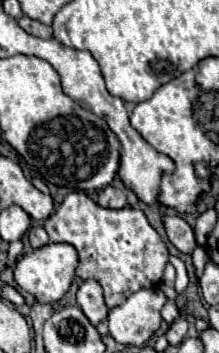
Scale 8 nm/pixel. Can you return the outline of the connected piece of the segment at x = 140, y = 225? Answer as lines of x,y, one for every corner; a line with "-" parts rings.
71,191
43,227
49,235
49,243
69,243
77,249
77,277
83,281
99,281
107,307
121,305
129,295
143,287
157,287
165,265
169,263
169,249
165,241
149,225
141,209
105,209
83,191

